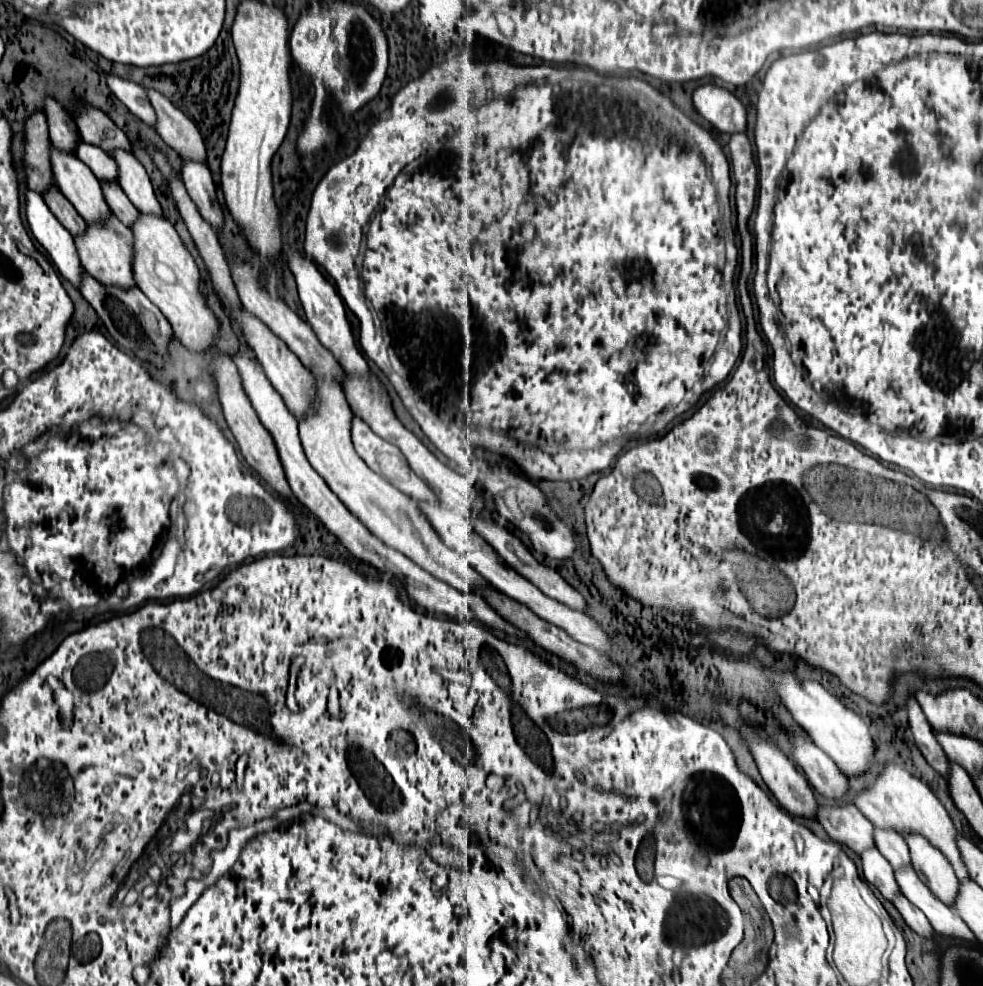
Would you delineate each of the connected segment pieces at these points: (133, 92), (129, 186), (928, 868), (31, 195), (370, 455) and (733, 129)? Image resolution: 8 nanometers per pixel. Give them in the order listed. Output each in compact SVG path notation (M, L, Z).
M106 75L106 83L108 83L108 89L140 119L144 121L146 125L154 125L156 121L156 115L154 115L154 109L144 93L144 89L134 83L134 81L128 81L128 79L118 79L118 75Z
M114 149L112 159L116 161L116 167L118 167L118 185L126 191L134 207L144 213L162 215L160 203L156 201L150 179L144 167L140 165L140 161L126 149Z
M900 833L906 839L910 849L910 859L920 879L942 899L946 905L952 905L954 895L958 893L958 879L950 861L938 851L930 841L920 837L918 833Z
M26 189L26 221L34 239L46 249L54 267L66 277L74 287L80 285L80 273L84 271L74 249L70 231L60 225L54 213L46 207L40 193Z
M358 417L352 419L352 443L356 453L366 461L366 465L378 475L386 477L402 493L414 499L426 499L426 501L436 499L436 495L426 487L426 483L422 483L422 479L418 479L414 471L410 471L398 447L374 435L374 431L370 431L370 427Z
M702 85L692 95L694 109L720 133L740 133L746 129L744 105L726 89Z

